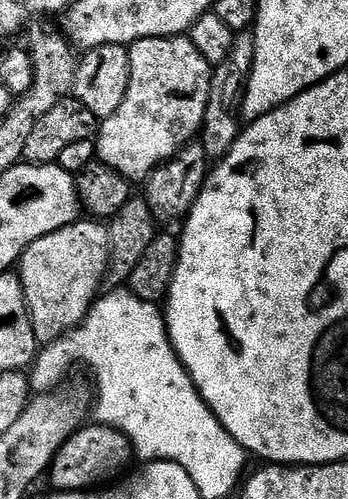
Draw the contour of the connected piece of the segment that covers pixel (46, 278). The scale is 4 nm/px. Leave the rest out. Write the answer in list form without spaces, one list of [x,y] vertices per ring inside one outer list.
[[[77,221],[68,227],[58,229],[46,237],[31,243],[24,250],[18,264],[20,283],[24,287],[24,296],[28,306],[28,316],[34,325],[36,342],[40,345],[54,343],[69,331],[83,323],[88,311],[96,302],[104,287],[104,276],[108,274],[108,229],[100,221]]]

